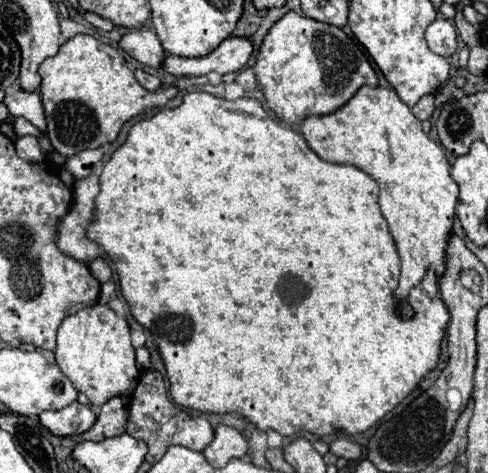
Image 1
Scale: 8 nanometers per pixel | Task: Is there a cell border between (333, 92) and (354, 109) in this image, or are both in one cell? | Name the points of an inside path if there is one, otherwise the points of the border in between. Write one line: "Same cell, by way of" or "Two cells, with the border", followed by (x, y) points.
Two cells, with the border (298, 127), (307, 116), (322, 116), (334, 112), (343, 104), (346, 104), (361, 86), (378, 85)

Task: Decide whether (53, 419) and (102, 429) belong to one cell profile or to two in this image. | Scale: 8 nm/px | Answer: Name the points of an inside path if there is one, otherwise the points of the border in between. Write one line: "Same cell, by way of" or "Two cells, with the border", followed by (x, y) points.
Two cells, with the border (69, 437), (83, 434), (83, 432), (90, 430), (97, 421), (97, 410)

